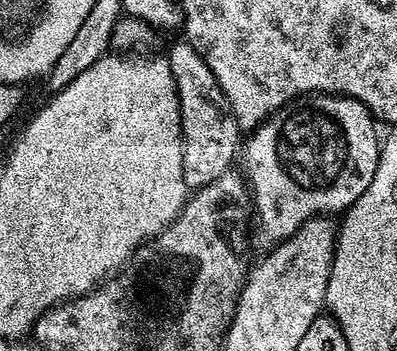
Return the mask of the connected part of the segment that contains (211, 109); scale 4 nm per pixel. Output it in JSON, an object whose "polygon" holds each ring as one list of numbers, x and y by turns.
{"polygon":[[178,41,166,56,170,63,171,75,174,76,176,94,179,99,180,133,183,135,183,181,190,189,204,188,219,180,218,174,224,172,235,162,242,137,239,125,233,119,231,109,218,86,218,81,206,61,185,41]]}

